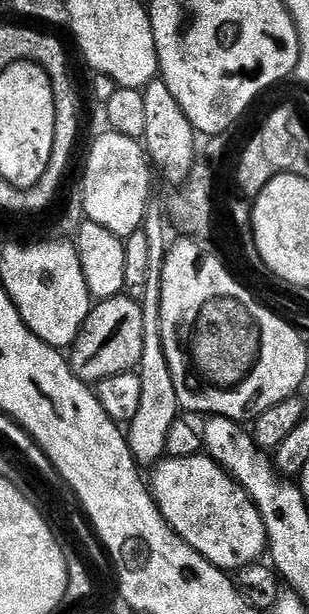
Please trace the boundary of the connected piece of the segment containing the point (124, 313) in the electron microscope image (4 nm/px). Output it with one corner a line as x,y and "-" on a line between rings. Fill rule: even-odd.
122,293
96,302
69,351
71,369
78,378
87,384
96,384
100,379
112,377
115,374
134,372
143,362
144,311
142,304
136,298
133,300
127,296
129,295

